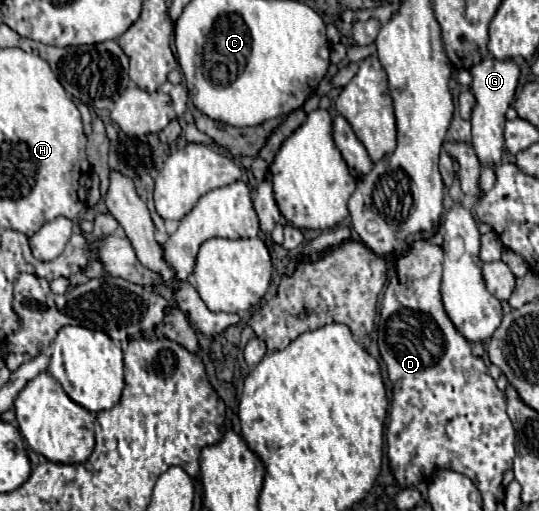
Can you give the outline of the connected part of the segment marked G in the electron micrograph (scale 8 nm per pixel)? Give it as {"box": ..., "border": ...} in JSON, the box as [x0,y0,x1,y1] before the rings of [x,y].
{"box":[471,57,519,165],"border":[[[487,57],[477,67],[471,69],[473,85],[471,91],[477,99],[477,105],[473,107],[473,149],[481,163],[497,165],[503,153],[503,127],[505,127],[505,111],[515,99],[515,89],[519,85],[519,67],[513,59],[495,59]]]}

